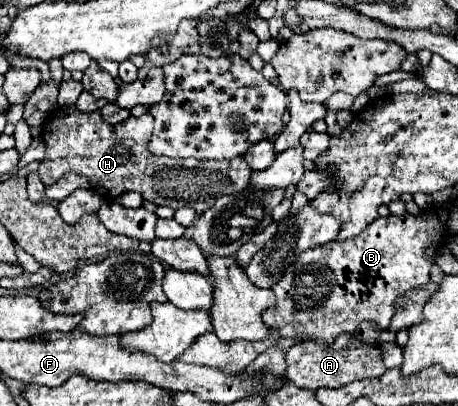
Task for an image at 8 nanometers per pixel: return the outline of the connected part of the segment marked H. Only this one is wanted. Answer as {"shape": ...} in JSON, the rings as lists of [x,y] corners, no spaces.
{"shape":[[[75,105],[55,107],[47,111],[43,121],[43,141],[47,145],[45,157],[39,165],[39,177],[43,185],[53,185],[63,173],[75,171],[91,181],[93,191],[99,191],[103,199],[113,201],[127,191],[137,191],[143,199],[155,205],[167,205],[173,209],[193,207],[197,213],[205,213],[215,205],[215,199],[223,195],[239,193],[251,179],[251,167],[243,157],[231,161],[199,161],[199,159],[171,159],[157,157],[147,151],[147,139],[151,137],[153,117],[149,113],[141,117],[127,117],[125,121],[111,125],[101,119],[99,111],[83,113]]]}

